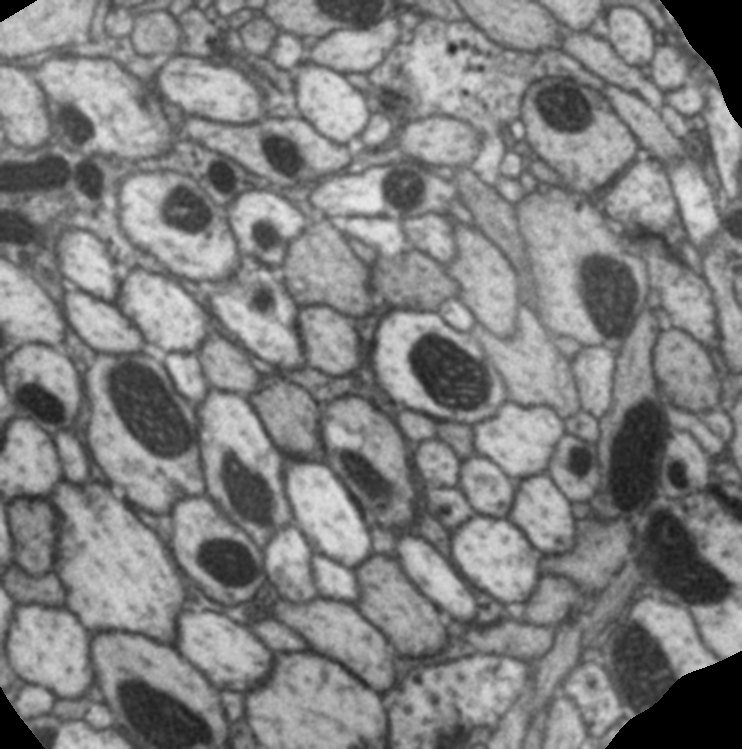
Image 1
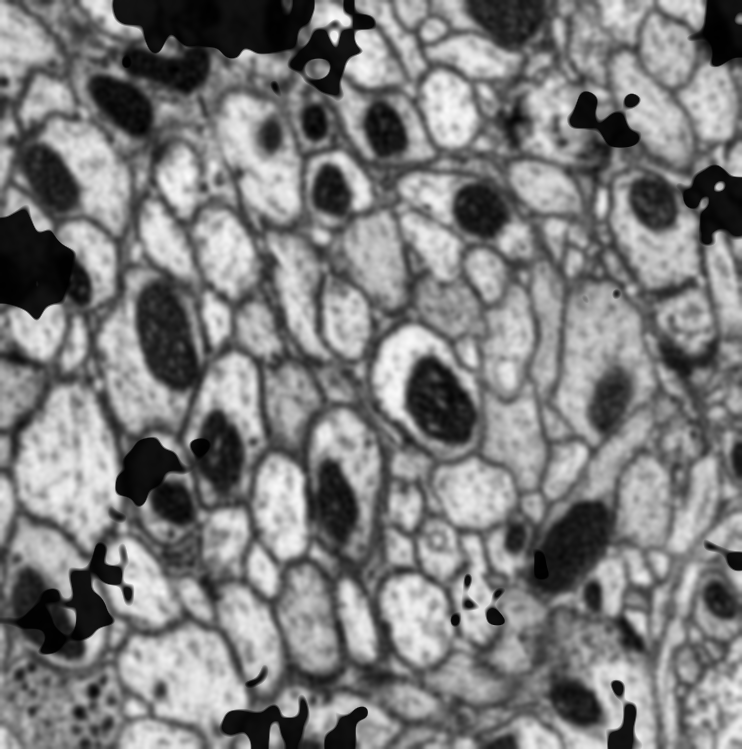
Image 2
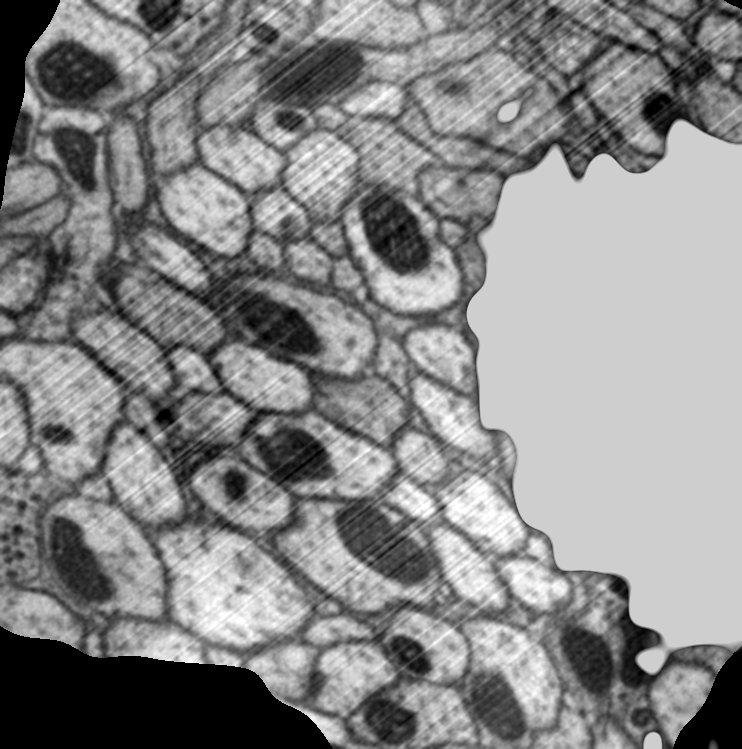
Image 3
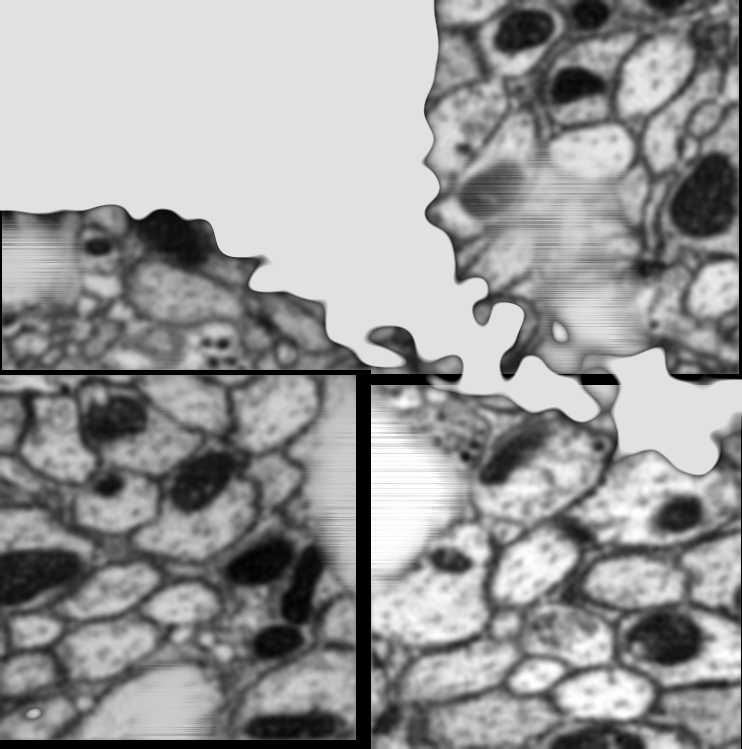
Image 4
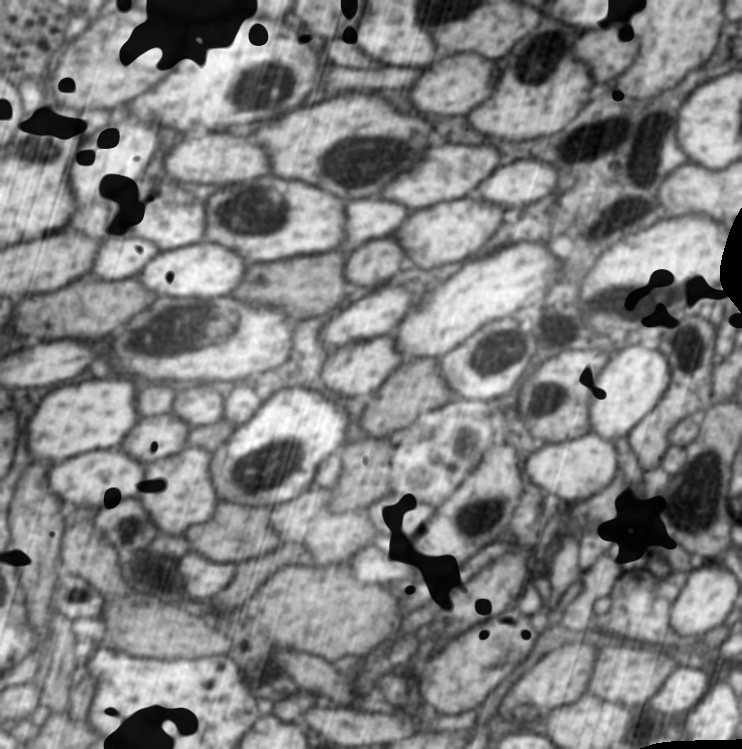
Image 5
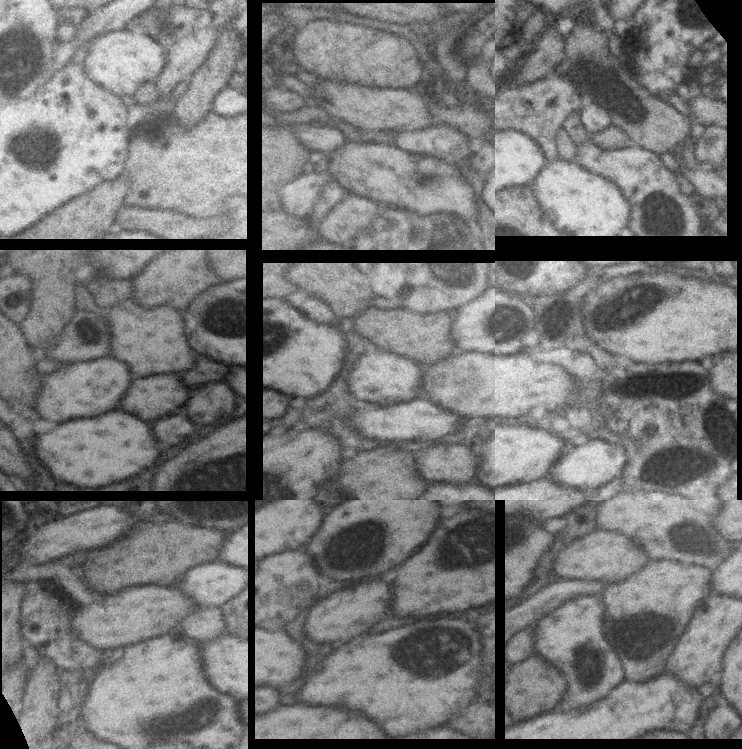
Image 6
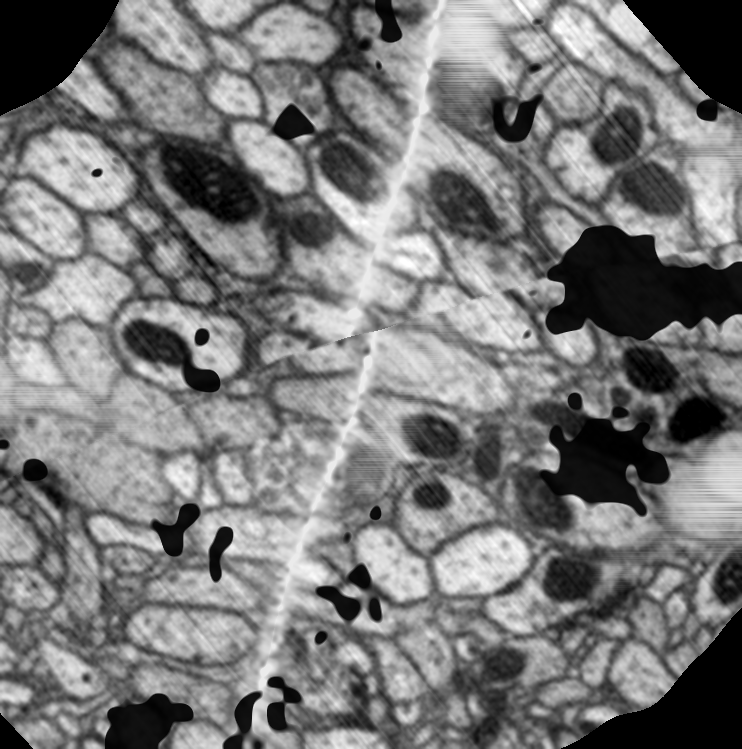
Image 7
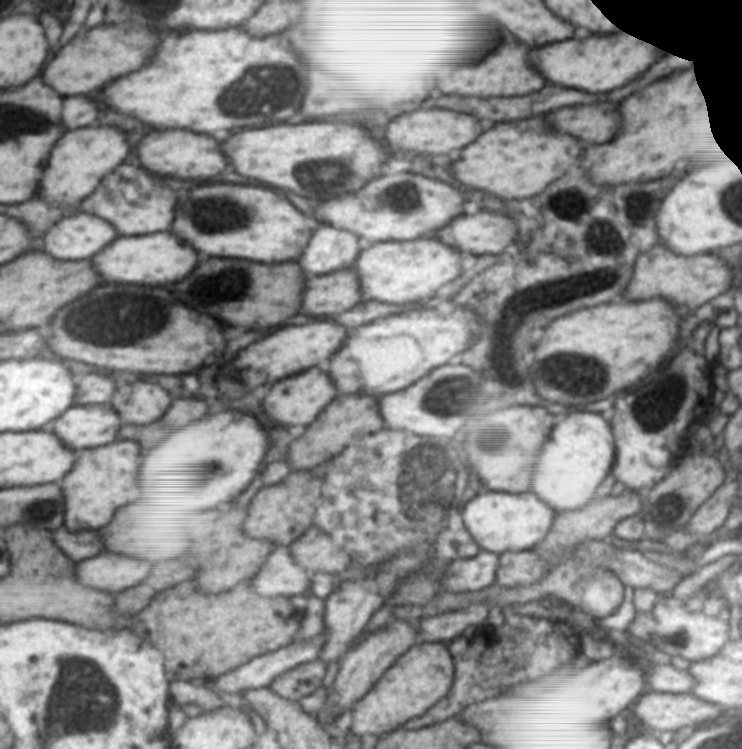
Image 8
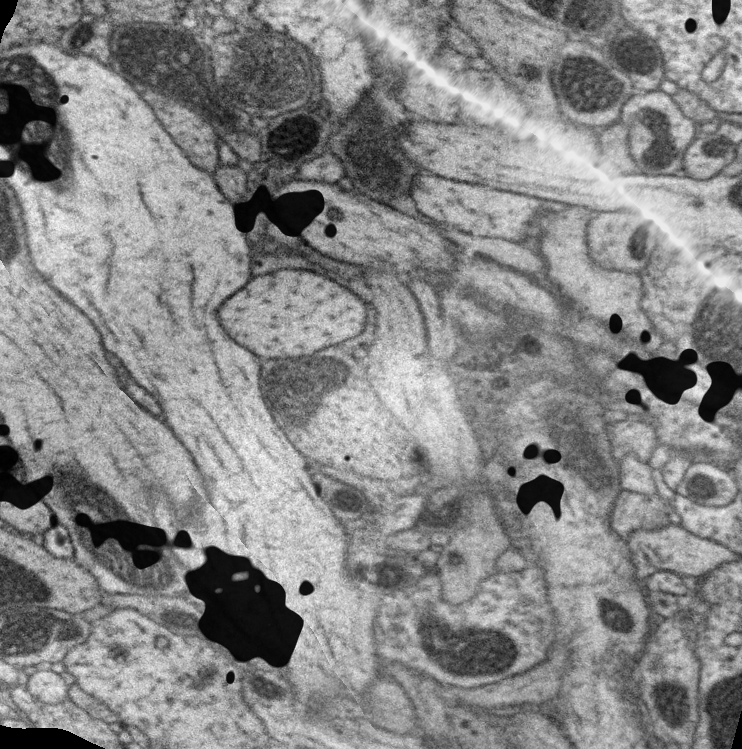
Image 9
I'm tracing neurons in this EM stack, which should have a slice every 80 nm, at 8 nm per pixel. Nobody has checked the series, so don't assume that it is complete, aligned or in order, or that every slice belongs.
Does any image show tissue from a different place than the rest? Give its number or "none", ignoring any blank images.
9

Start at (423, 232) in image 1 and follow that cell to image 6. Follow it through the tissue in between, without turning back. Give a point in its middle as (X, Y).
(354, 212)

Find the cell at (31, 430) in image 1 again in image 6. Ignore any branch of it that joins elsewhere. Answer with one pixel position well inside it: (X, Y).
(572, 636)

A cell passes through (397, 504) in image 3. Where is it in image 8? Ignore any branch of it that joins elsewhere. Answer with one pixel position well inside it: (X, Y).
(330, 250)

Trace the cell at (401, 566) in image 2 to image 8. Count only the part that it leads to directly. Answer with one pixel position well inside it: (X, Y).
(93, 390)

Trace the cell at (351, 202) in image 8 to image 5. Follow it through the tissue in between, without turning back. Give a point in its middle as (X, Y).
(450, 172)

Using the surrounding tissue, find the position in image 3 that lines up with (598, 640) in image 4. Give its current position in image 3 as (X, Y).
(222, 420)

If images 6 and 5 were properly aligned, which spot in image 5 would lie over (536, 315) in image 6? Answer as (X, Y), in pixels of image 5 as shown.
(531, 345)

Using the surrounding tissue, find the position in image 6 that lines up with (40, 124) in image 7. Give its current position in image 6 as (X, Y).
(31, 476)

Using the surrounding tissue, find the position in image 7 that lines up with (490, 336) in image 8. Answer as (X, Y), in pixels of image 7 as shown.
(495, 413)

